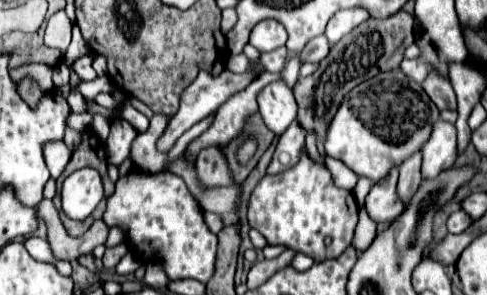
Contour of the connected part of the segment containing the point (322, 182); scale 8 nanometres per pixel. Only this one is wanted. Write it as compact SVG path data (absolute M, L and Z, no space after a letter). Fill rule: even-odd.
M305 153L293 169L287 169L287 171L277 173L277 175L267 175L259 181L259 185L255 187L255 191L249 199L247 217L249 217L251 227L257 229L269 241L269 245L287 245L289 249L307 253L315 261L325 261L331 257L339 257L351 245L353 231L357 225L357 211L359 211L359 207L357 207L353 193L335 187L327 167L317 165ZM327 237L331 237L331 245L325 245Z

